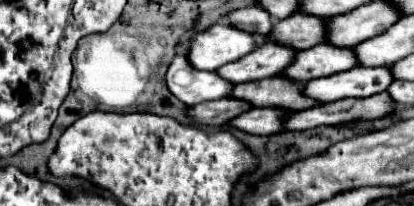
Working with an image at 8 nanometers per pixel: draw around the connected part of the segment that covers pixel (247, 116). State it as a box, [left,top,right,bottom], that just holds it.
[231,109,287,135]

